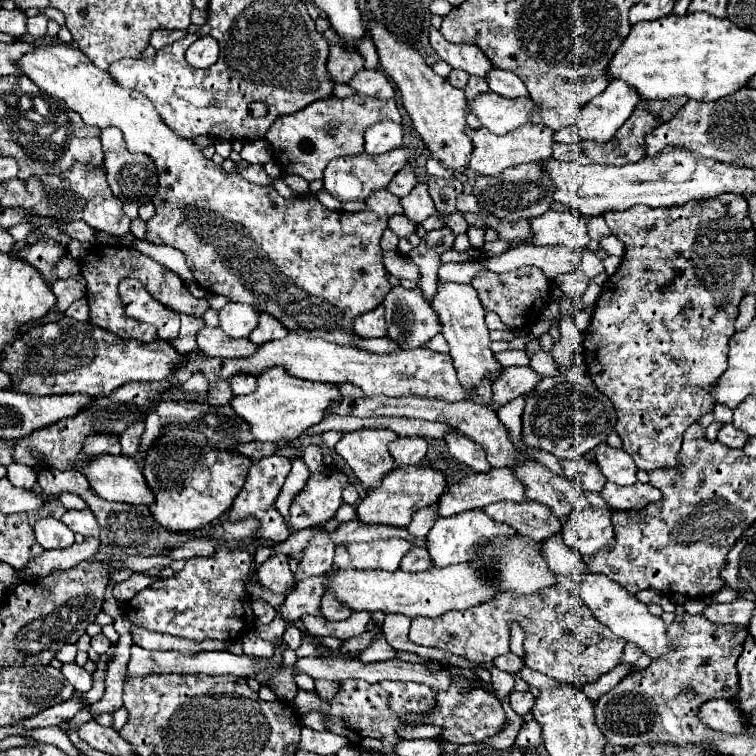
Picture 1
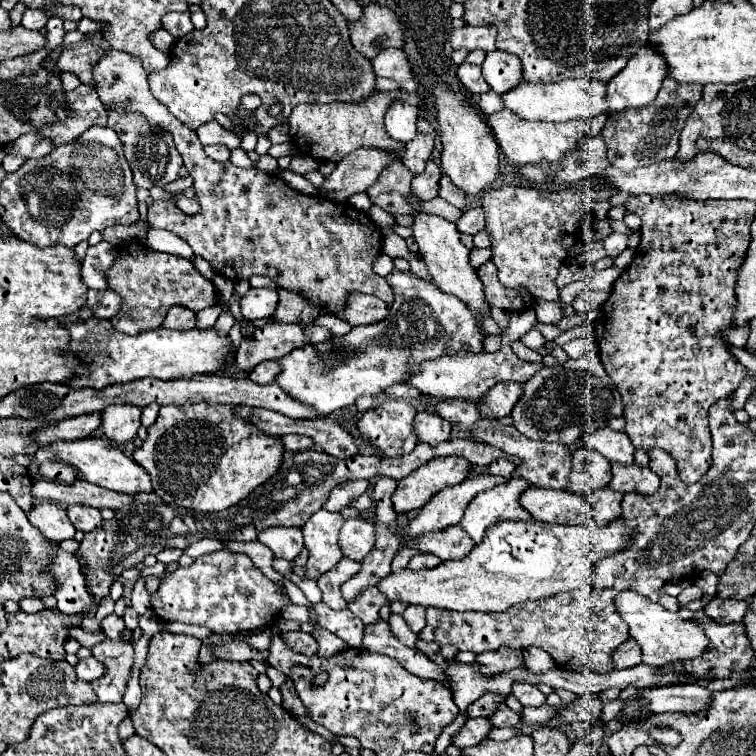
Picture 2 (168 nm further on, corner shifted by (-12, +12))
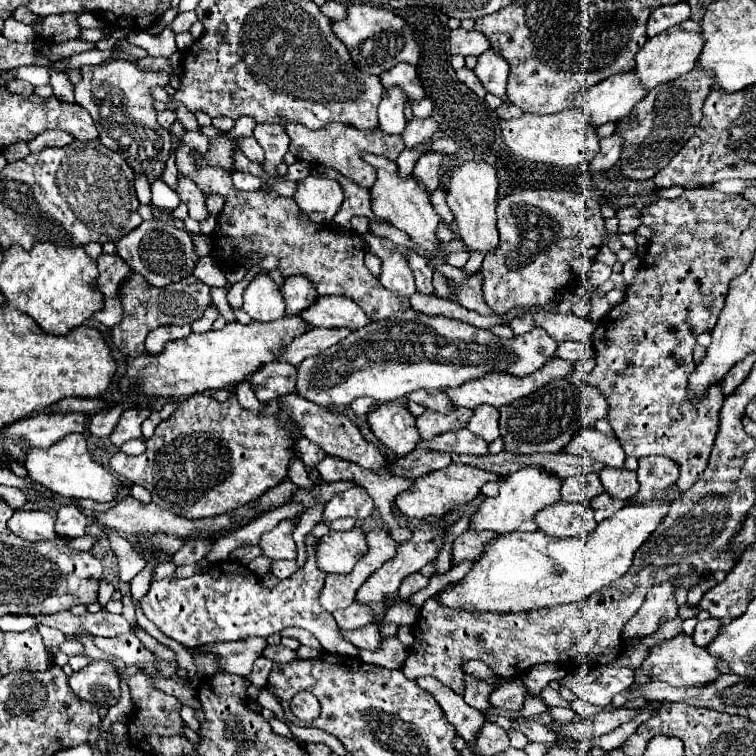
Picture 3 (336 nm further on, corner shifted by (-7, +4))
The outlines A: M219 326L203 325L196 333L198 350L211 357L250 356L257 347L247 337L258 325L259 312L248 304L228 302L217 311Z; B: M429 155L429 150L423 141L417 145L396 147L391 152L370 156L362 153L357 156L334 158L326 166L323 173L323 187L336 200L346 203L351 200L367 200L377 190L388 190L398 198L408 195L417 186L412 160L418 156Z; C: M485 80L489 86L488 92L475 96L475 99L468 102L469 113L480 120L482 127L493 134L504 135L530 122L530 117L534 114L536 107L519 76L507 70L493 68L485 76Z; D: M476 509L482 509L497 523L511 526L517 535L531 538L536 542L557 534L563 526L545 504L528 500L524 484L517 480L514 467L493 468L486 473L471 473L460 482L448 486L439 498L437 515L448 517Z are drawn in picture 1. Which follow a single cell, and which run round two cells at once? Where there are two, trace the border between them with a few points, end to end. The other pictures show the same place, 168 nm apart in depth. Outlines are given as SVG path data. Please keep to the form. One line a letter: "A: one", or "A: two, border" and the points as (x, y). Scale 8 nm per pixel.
A: two, border (219, 325), (232, 337), (246, 338)
B: two, border (411, 165), (407, 164), (400, 169), (391, 178), (385, 189)
C: two, border (489, 89), (505, 97), (528, 97)
D: two, border (529, 501), (495, 501), (480, 508)

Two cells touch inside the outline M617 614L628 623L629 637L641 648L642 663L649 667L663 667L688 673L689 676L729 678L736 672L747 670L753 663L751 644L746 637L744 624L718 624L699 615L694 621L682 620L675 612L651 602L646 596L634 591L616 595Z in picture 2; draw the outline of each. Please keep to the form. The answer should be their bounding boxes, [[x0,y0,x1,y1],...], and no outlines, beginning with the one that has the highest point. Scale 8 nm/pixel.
[[616,591,710,667],[665,615,753,678]]

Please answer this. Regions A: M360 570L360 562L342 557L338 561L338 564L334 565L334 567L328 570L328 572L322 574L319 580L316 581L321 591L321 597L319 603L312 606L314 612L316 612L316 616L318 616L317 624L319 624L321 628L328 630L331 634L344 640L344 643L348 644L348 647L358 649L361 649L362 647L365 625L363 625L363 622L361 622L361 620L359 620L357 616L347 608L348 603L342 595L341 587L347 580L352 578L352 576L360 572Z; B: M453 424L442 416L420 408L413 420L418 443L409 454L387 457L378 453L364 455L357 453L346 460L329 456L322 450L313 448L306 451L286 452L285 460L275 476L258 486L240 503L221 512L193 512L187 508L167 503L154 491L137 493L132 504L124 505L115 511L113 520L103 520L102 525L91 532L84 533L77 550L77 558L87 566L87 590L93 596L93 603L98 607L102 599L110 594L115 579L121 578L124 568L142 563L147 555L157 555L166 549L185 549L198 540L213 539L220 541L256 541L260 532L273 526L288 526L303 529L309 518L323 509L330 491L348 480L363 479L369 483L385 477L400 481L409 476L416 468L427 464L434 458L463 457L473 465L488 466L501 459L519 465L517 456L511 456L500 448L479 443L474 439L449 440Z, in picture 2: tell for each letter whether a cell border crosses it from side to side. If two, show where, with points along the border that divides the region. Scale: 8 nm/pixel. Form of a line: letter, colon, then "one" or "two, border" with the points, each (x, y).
A: two, border (320, 601), (334, 609), (346, 608)
B: two, border (448, 439), (434, 444), (421, 440), (418, 441)

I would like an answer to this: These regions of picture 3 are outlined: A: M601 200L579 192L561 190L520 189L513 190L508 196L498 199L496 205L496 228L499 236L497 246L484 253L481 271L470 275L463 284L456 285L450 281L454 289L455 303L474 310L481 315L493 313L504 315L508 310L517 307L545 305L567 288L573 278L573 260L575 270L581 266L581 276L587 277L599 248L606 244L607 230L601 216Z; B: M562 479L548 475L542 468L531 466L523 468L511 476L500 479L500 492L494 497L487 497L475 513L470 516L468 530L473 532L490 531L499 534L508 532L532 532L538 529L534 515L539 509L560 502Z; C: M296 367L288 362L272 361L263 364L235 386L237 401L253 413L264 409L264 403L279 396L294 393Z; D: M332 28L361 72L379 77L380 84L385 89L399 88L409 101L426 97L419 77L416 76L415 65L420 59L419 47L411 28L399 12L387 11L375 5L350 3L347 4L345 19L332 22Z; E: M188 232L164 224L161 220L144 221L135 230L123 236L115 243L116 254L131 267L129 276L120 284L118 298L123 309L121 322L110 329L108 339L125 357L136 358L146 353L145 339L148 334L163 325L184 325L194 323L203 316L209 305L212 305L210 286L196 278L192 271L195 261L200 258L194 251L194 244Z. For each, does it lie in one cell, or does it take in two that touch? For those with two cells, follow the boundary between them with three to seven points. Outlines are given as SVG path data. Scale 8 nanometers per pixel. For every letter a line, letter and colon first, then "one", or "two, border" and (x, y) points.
A: two, border (481, 270), (483, 298), (494, 312)
B: one
C: two, border (250, 377), (250, 387), (263, 403)
D: two, border (414, 65), (400, 61), (392, 67), (384, 69), (378, 76)
E: two, border (132, 271), (137, 271), (157, 287), (163, 287), (191, 273)

